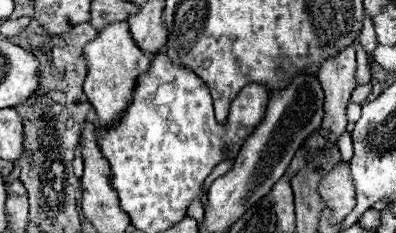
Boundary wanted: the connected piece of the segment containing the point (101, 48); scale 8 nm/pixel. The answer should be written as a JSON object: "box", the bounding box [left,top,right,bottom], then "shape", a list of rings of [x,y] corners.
{"box":[83,22,151,128],"shape":[[[117,22],[103,28],[99,36],[83,48],[83,52],[89,64],[83,90],[95,108],[99,124],[103,124],[103,128],[111,128],[111,124],[115,124],[115,120],[123,116],[123,108],[131,104],[131,92],[135,90],[141,72],[147,72],[147,68],[151,66],[151,56],[141,52],[141,48],[133,42],[127,22]]]}

